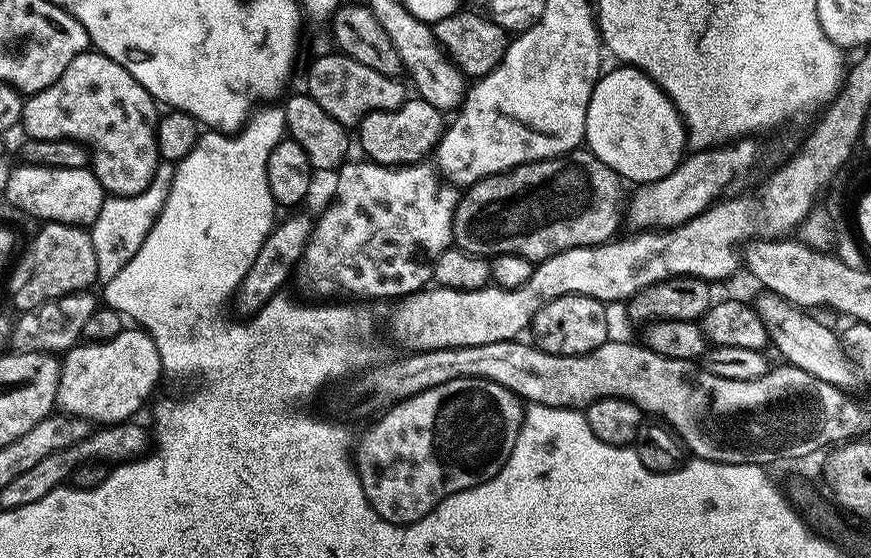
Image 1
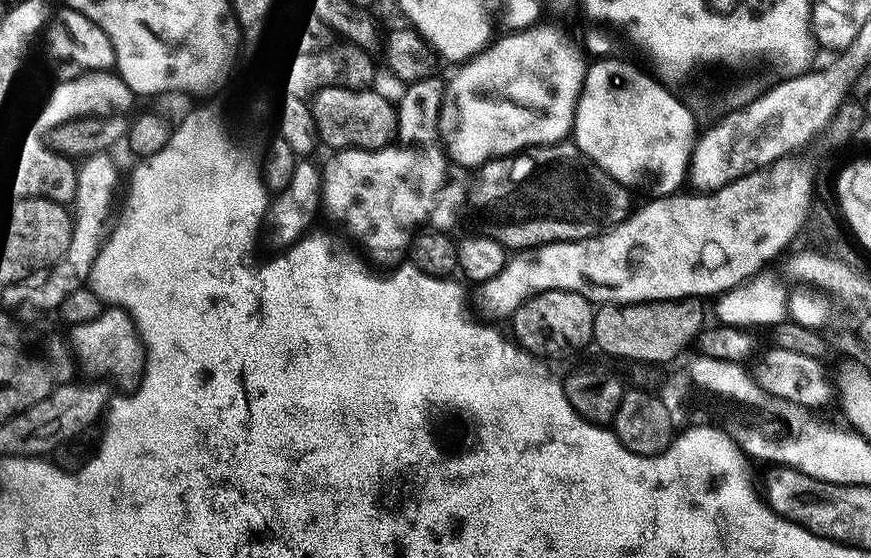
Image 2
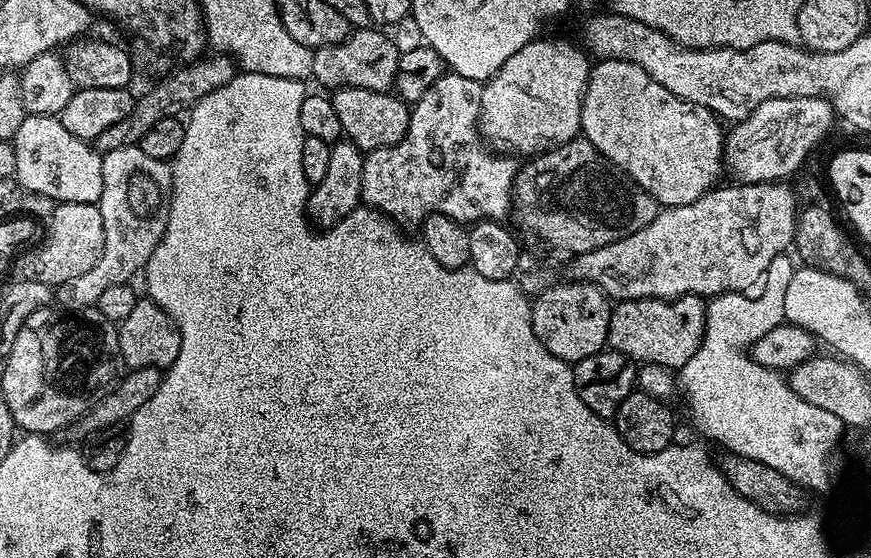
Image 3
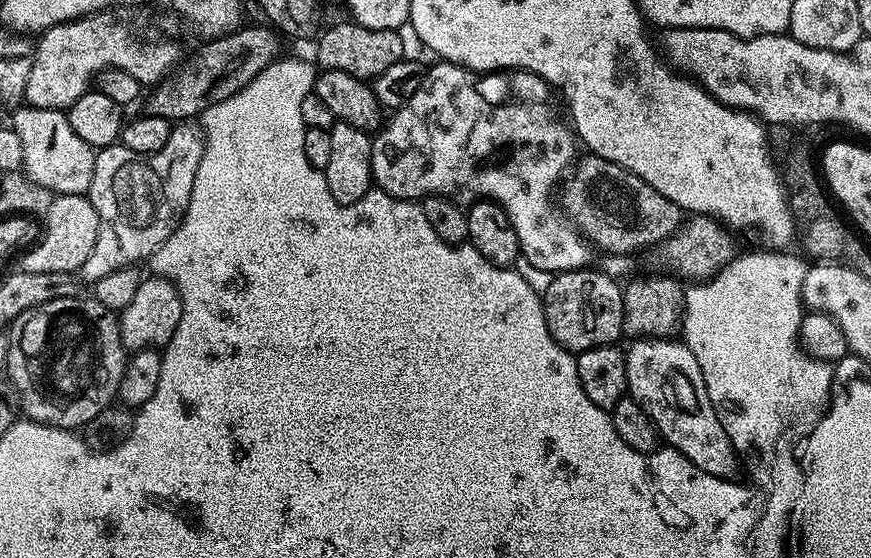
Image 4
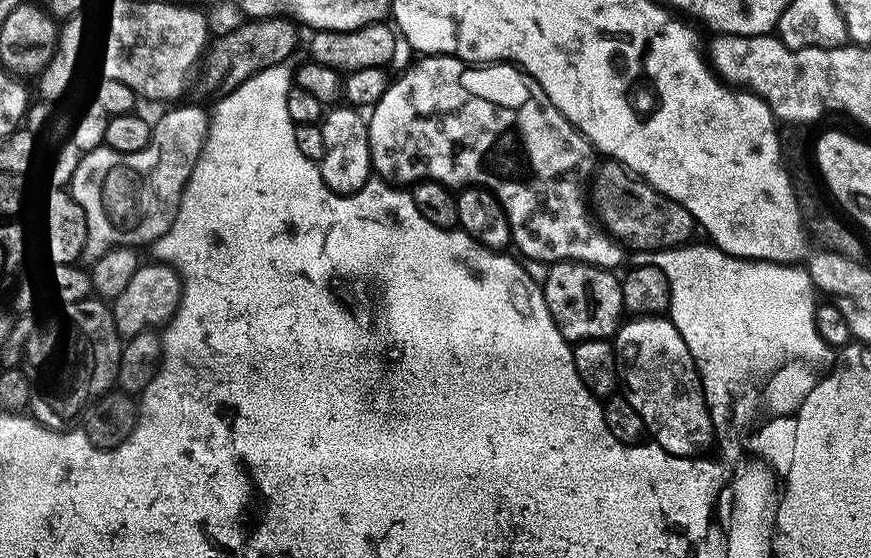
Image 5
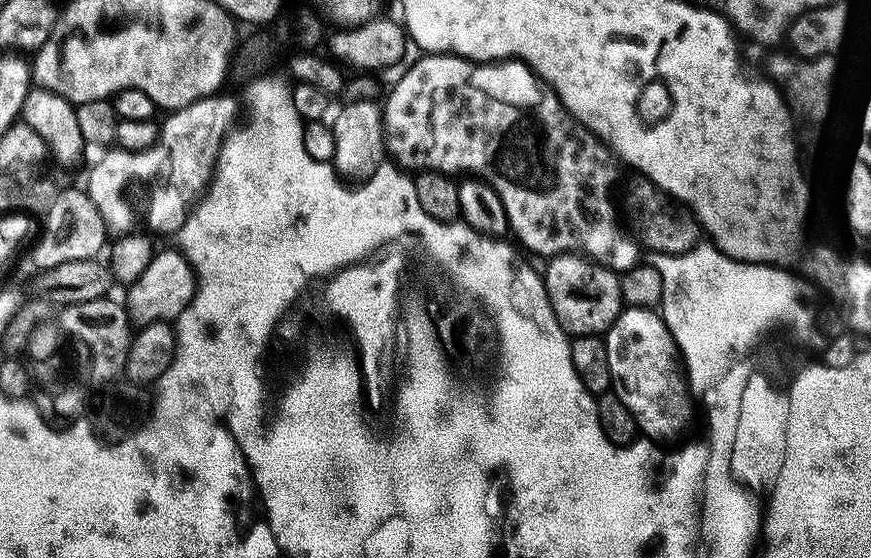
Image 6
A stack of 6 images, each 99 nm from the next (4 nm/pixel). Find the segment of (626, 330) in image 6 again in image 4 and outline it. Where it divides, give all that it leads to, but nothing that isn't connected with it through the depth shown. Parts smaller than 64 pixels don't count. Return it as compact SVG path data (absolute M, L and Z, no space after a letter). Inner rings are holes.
M636 338L631 343L632 345L627 345L626 348L627 395L646 410L663 443L676 449L706 474L723 480L735 477L735 472L740 468L741 453L731 445L724 432L721 432L721 425L717 424L716 416L713 416L712 409L708 408L707 397L704 396L704 391L701 391L702 370L696 365L688 345L676 338Z

